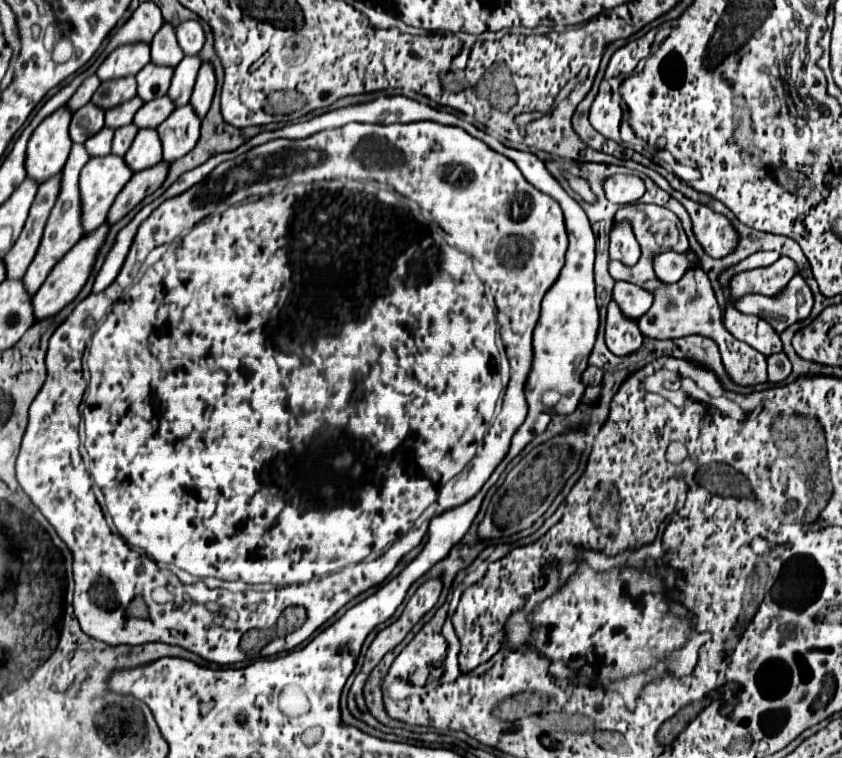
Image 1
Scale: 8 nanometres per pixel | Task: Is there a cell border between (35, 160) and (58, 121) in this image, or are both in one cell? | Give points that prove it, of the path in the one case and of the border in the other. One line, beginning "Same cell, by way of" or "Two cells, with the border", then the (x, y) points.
Same cell, by way of (50, 147)

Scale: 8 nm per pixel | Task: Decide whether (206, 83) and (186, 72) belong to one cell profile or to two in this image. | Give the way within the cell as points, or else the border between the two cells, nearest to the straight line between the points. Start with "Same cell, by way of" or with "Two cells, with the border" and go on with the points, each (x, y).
Two cells, with the border (190, 102), (194, 90), (194, 85), (196, 84), (196, 79), (201, 64), (203, 63), (203, 60)

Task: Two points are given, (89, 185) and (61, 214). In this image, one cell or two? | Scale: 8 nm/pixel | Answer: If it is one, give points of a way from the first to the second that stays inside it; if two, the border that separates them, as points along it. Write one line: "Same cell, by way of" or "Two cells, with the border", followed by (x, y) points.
Two cells, with the border (85, 234), (81, 220), (82, 200), (79, 188), (79, 174), (82, 167), (91, 158)

